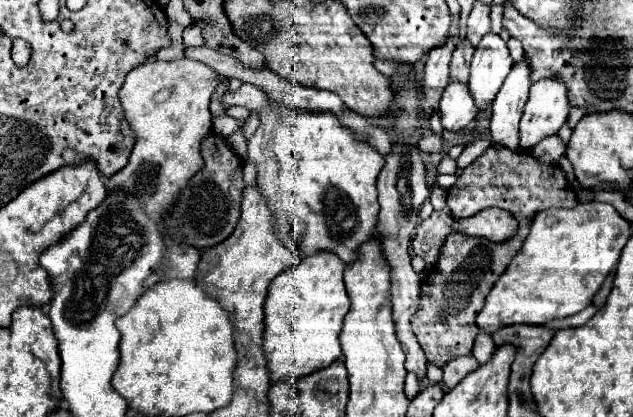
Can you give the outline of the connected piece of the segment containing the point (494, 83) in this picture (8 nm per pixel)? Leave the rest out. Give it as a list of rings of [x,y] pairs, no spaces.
[[[495,33],[483,35],[475,49],[469,77],[469,89],[477,101],[479,111],[491,105],[495,93],[501,89],[505,77],[509,75],[511,65],[513,59],[505,41]]]

